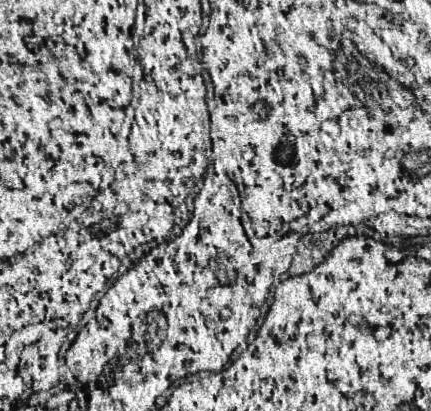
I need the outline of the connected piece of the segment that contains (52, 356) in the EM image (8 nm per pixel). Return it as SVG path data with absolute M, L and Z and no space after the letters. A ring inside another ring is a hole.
M45 331L39 343L21 349L19 371L27 369L35 391L51 391L59 385L59 347L63 337L65 333Z

